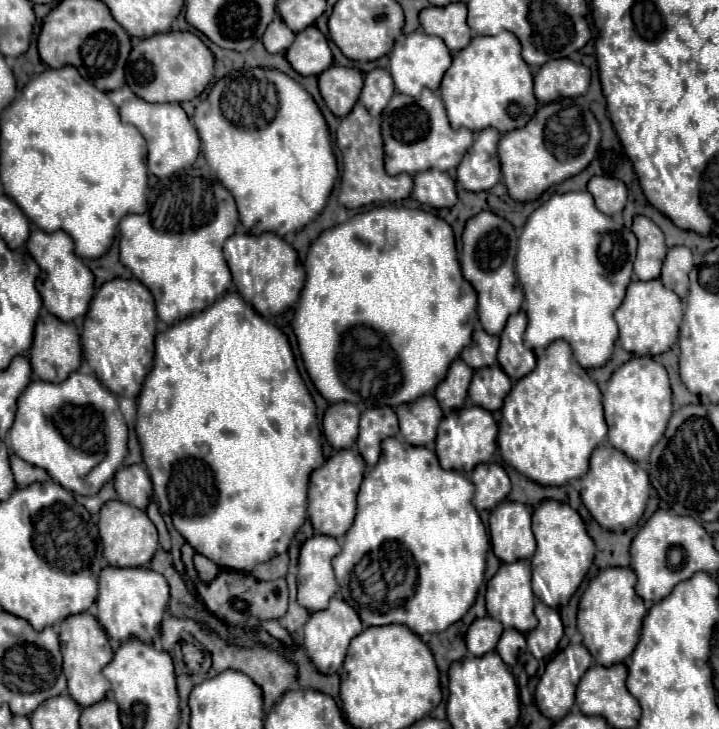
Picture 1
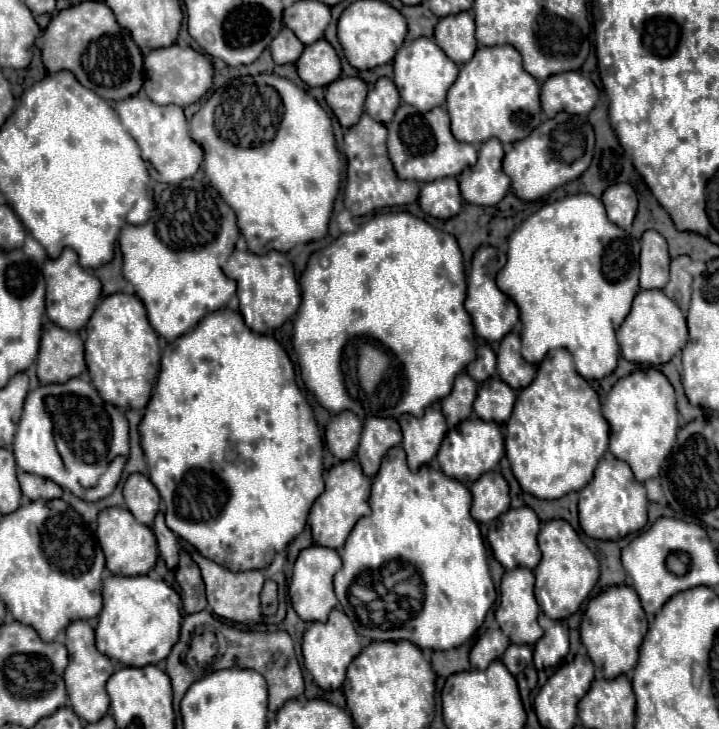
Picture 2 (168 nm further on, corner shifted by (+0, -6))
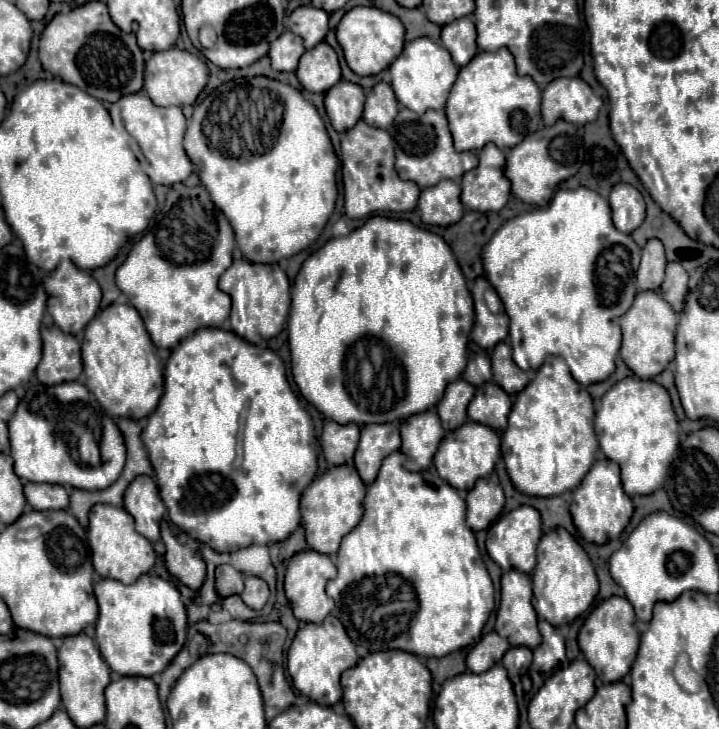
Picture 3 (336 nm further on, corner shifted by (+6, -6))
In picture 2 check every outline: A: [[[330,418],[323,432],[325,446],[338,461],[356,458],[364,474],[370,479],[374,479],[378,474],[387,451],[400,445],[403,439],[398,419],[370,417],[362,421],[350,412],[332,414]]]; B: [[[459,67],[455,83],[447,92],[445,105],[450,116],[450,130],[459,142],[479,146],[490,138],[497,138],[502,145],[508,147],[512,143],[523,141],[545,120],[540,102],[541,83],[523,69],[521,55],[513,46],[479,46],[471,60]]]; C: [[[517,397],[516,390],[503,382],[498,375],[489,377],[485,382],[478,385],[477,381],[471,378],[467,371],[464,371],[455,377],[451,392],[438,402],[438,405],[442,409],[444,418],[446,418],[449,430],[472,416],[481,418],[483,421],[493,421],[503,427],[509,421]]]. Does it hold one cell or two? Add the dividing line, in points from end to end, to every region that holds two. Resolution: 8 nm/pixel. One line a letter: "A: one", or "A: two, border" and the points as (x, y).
A: two, border (364, 421), (359, 439), (355, 457)
B: one
C: two, border (479, 385), (477, 397), (471, 406), (473, 415)

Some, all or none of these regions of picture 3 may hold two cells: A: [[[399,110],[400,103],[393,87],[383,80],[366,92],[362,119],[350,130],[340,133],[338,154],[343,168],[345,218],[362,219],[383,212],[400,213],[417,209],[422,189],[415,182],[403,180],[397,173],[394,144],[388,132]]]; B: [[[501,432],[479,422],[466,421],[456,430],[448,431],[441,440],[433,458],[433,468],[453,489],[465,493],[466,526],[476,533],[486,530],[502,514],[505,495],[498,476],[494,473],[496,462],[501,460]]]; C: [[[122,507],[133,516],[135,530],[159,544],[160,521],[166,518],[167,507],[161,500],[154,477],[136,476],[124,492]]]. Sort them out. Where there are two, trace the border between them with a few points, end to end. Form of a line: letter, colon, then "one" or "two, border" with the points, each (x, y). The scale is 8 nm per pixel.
A: two, border (362, 119), (370, 125), (387, 129)
B: two, border (493, 473), (480, 477), (470, 489), (464, 492)
C: one

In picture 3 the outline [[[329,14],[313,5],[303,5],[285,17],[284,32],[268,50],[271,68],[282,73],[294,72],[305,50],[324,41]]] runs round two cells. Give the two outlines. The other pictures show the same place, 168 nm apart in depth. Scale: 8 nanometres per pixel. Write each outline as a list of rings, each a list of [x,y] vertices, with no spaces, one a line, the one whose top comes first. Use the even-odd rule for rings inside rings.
[[[313,5],[299,6],[285,17],[285,28],[302,39],[304,48],[313,49],[328,33],[329,14]]]
[[[285,28],[268,50],[270,66],[282,73],[294,72],[305,50],[302,39]]]

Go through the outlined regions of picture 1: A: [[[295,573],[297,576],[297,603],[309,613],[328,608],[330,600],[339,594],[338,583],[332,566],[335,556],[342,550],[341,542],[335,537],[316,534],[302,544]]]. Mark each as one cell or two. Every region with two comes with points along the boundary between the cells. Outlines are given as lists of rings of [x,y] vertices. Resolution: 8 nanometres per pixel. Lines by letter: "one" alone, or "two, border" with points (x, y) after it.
A: one

